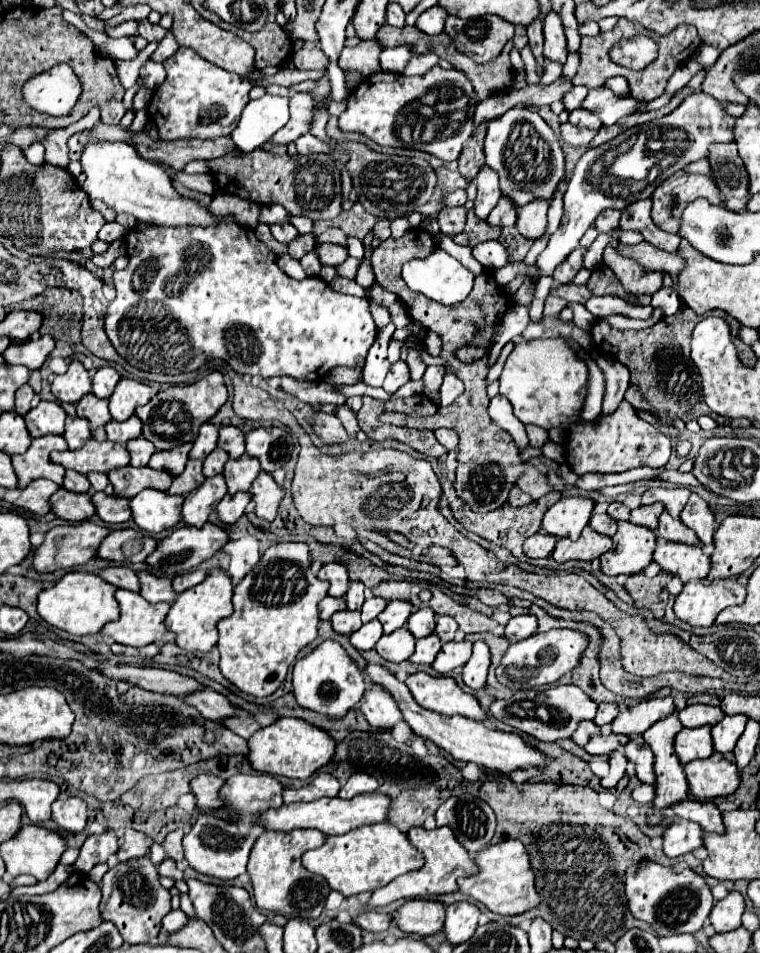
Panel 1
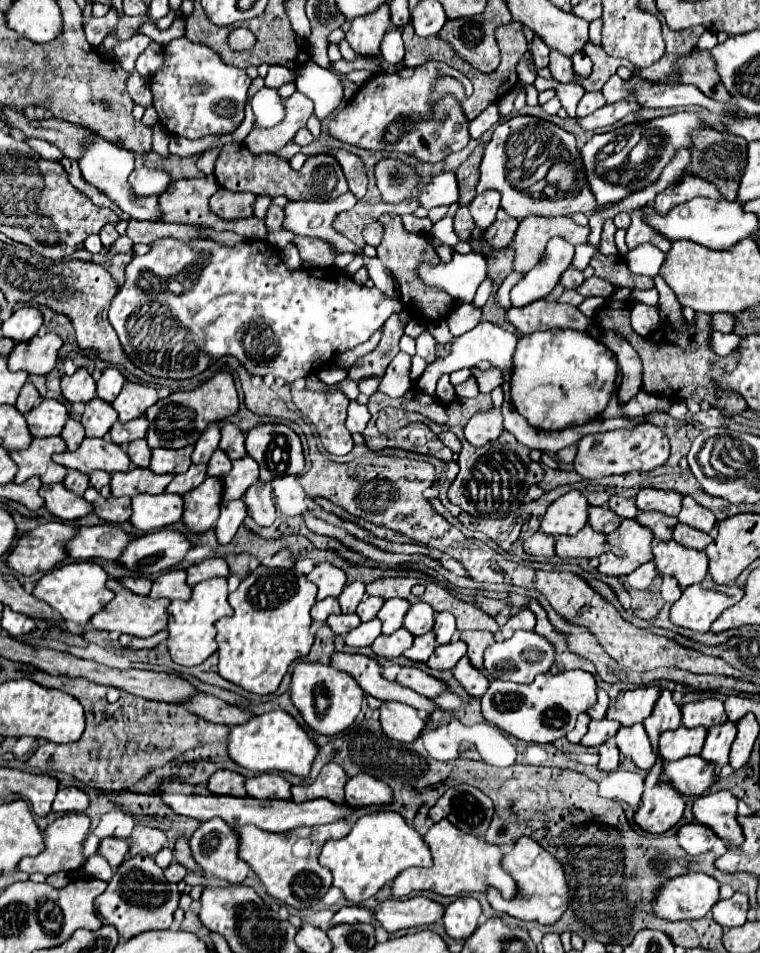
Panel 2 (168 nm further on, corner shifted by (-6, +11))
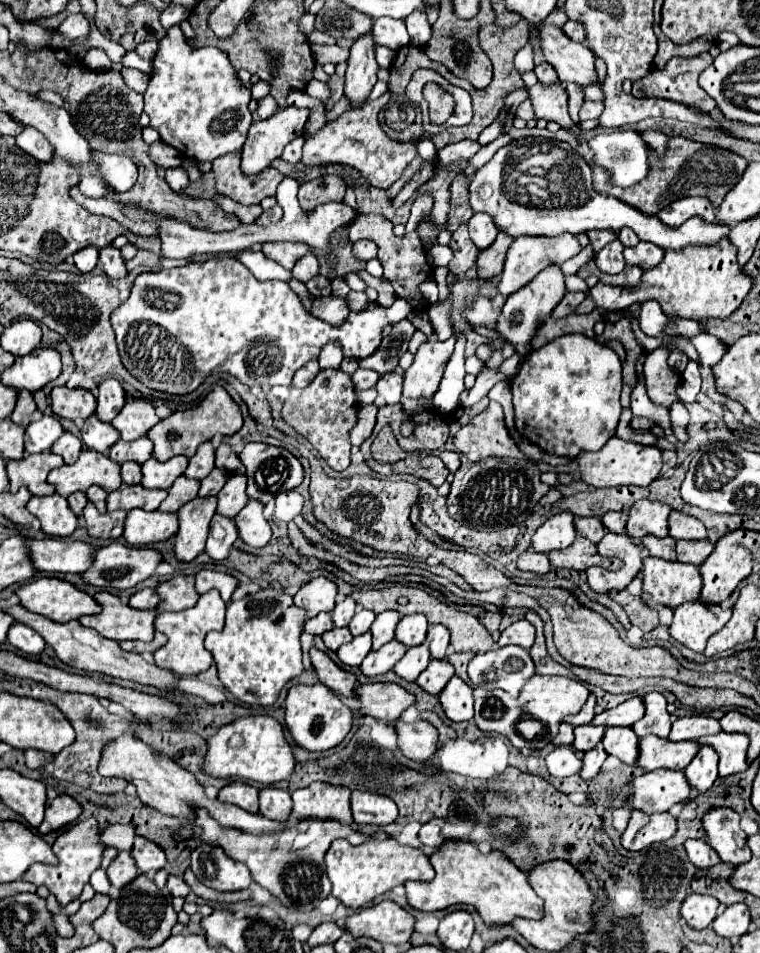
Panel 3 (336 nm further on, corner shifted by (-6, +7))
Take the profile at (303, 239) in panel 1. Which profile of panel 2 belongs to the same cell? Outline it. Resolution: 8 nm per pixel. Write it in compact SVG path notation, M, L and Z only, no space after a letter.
M289 243L285 249L282 249L281 255L284 263L290 270L297 270L301 267L302 260L297 247L293 243Z

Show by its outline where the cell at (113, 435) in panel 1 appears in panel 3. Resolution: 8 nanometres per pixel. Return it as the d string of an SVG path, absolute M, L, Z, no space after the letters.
M147 435L139 437L139 441L123 441L119 439L111 449L109 449L109 457L117 463L125 463L125 461L135 461L135 463L145 463L153 453L153 445L151 439Z

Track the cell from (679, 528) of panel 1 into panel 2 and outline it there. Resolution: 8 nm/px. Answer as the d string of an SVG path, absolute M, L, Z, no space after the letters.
M677 525L673 531L673 539L679 545L689 547L689 549L697 549L697 551L703 551L713 541L709 533L699 533L697 529L691 529L687 525Z

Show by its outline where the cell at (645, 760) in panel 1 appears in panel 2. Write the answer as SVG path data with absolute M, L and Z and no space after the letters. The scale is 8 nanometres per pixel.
M641 723L631 725L631 727L619 727L615 741L617 741L619 751L625 757L629 757L639 769L649 771L655 765L655 753Z

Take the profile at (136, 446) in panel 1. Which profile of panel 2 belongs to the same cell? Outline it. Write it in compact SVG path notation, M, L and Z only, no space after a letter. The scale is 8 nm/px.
M133 441L129 447L127 447L127 455L131 459L131 463L135 467L149 467L149 461L151 461L151 449L147 445L147 441Z

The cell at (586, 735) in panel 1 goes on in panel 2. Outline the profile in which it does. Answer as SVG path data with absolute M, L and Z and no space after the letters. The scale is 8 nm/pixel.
M581 713L581 715L577 717L575 727L567 733L567 739L569 739L571 743L579 743L579 741L581 741L581 737L587 733L587 723L589 723L589 721L591 721L591 719L589 719L589 715Z

